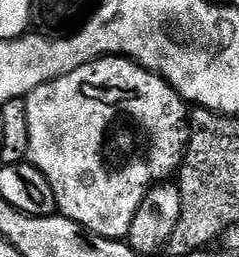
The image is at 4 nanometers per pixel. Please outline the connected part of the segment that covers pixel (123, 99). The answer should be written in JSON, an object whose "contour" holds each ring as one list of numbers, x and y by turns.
{"contour":[[102,56,100,60,92,60,90,64,79,66,79,70,71,70,71,74,63,78,55,78,39,86,24,97,24,102,27,106,27,127,31,130,28,163,34,164,45,175,47,182,51,182,51,190,55,190,57,212,97,236,124,241,131,230,131,218,135,218,135,210,139,210,143,198,155,184,168,181,181,167,181,161,185,158,185,145,189,143,191,135,187,101,163,77,147,71,134,60,126,60,123,56]]}

